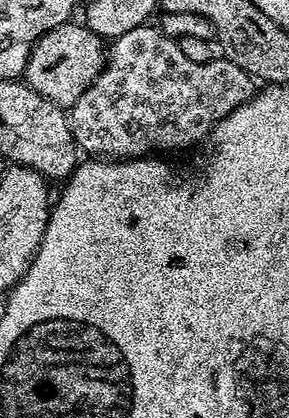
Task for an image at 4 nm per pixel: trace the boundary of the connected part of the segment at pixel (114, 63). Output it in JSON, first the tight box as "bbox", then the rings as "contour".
{"bbox":[70,24,254,160],"contour":[[[145,24],[139,26],[138,28],[130,28],[130,32],[126,32],[122,36],[118,36],[117,38],[111,39],[110,45],[107,47],[106,50],[106,61],[104,64],[104,71],[102,71],[100,75],[98,75],[98,77],[95,78],[95,80],[90,84],[90,88],[86,88],[86,92],[82,92],[82,96],[80,97],[80,99],[77,100],[76,103],[73,104],[73,106],[71,106],[70,108],[70,125],[72,127],[72,137],[76,139],[77,147],[79,147],[79,149],[83,151],[83,153],[84,150],[86,153],[88,153],[85,155],[88,156],[108,155],[116,160],[131,160],[133,158],[139,158],[141,156],[152,156],[155,155],[157,152],[164,152],[160,150],[184,150],[187,148],[187,146],[198,145],[199,142],[201,145],[201,143],[203,143],[205,139],[207,139],[208,135],[211,134],[214,127],[216,127],[216,125],[220,123],[220,121],[223,118],[225,118],[226,116],[230,116],[230,112],[234,112],[234,108],[238,108],[239,106],[241,106],[241,104],[243,104],[243,102],[249,102],[249,100],[252,98],[253,93],[254,93],[254,79],[252,75],[245,72],[245,70],[243,70],[242,68],[238,68],[238,64],[234,64],[233,62],[231,62],[231,60],[223,56],[218,56],[217,58],[215,58],[214,60],[210,60],[206,64],[198,64],[194,60],[190,60],[182,53],[182,48],[180,47],[180,43],[179,41],[177,41],[177,39],[167,38],[166,35],[164,35],[162,31],[160,31],[160,29],[157,28],[155,25]]]}

